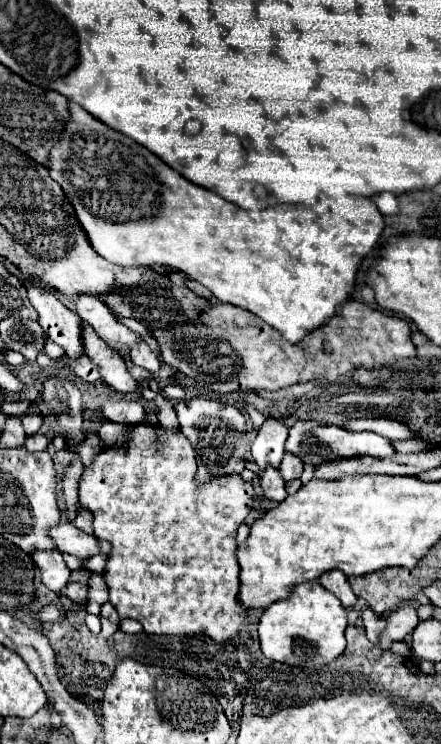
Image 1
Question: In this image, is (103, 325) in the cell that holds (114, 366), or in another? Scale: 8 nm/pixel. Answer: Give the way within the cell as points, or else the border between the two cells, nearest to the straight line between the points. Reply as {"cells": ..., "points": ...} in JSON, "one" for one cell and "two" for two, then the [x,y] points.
{"cells":"two","points":[[83,323],[91,325],[92,329],[114,351],[117,351],[125,358]]}

